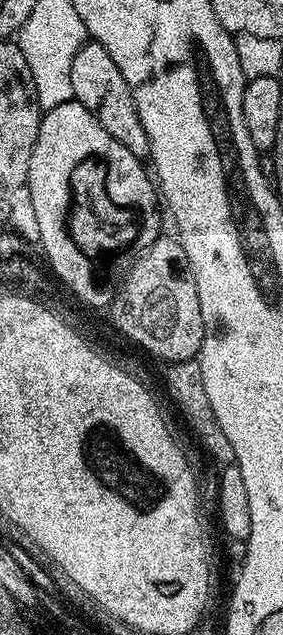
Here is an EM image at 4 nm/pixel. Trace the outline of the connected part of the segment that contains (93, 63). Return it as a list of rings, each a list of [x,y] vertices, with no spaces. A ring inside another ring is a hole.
[[[86,41],[79,53],[75,53],[75,61],[71,65],[71,89],[73,99],[83,104],[99,121],[99,125],[103,125],[103,129],[119,141],[119,145],[135,153],[137,159],[149,159],[147,132],[143,129],[143,121],[139,121],[139,109],[135,105],[131,85],[127,85],[127,77],[123,77],[119,65],[115,65],[111,53],[107,53],[101,43]]]

